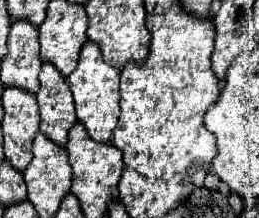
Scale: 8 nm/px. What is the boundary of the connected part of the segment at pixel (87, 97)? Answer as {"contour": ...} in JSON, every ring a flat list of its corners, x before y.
{"contour":[[86,40,80,52,80,60,76,70,68,76,70,90,74,94,74,104,76,104,76,116,78,120,86,126,86,132,90,132,92,140,96,142,110,142,112,130,116,128,118,116,120,116,120,68,104,62,100,46,92,40]]}

